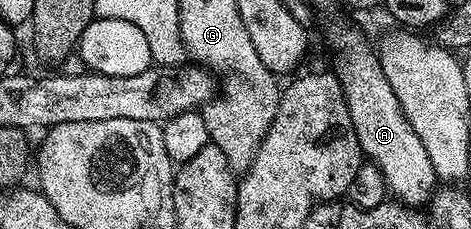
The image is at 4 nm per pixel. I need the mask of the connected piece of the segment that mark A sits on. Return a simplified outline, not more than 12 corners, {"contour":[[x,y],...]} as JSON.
{"contour":[[332,37],[360,152],[389,194],[424,207],[438,178],[377,50]]}

